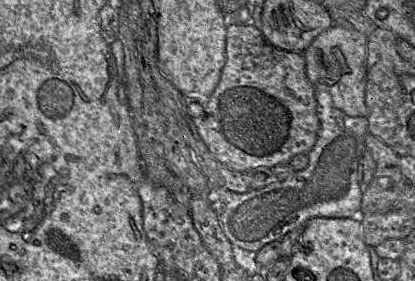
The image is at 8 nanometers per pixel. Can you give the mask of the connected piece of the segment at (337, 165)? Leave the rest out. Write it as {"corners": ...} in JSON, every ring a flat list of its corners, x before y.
{"corners":[[316,89,315,98,320,127,317,140,307,154,306,168,294,172,284,181,250,189,246,193,235,193,224,186,210,188,207,201,232,245,257,252,287,233,301,230,312,218,351,218,360,211,363,188,357,180,357,163,361,153,367,150,364,140,368,120,348,116,337,109,327,91]]}

